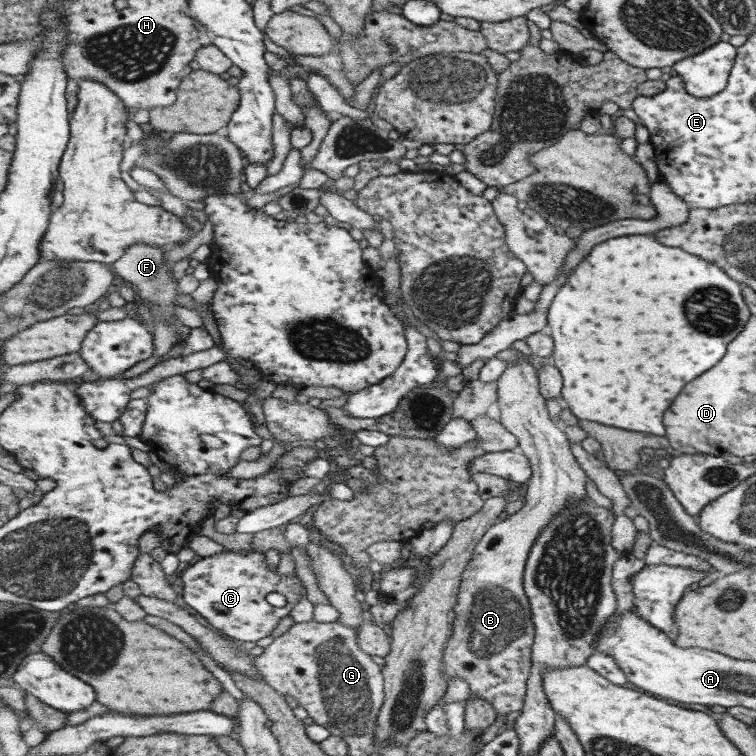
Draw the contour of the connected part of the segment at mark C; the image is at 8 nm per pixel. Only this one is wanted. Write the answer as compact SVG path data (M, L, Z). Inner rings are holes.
M253 548L238 552L225 550L202 558L188 567L181 578L184 602L226 638L242 642L257 642L261 638L271 637L281 618L289 616L295 604L299 604L299 600L307 594L307 588L303 586L303 580L299 576L281 575L277 567L271 570L263 553ZM273 591L285 596L285 606L275 607L267 602L267 594Z

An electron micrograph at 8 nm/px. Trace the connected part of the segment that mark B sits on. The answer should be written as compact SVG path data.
M517 360L512 365L509 364L509 366L507 366L507 370L503 372L498 381L499 390L497 390L497 392L499 393L499 398L497 400L497 404L500 410L500 422L518 439L519 450L521 450L521 452L531 462L533 476L531 477L531 480L528 480L526 483L527 494L525 496L526 501L523 508L515 514L507 516L506 519L503 519L493 525L485 533L484 539L477 544L476 554L473 555L473 560L472 563L469 564L468 570L464 572L464 583L461 584L461 592L460 595L457 596L459 597L459 600L457 600L456 606L456 623L455 626L453 626L454 631L452 640L449 641L449 647L444 653L444 662L447 666L446 680L451 679L451 677L460 677L463 678L469 685L468 700L470 700L470 698L474 698L474 696L480 696L480 698L484 698L484 700L491 702L493 707L496 708L498 714L506 713L507 715L510 712L518 710L523 711L526 697L529 692L529 678L532 676L532 649L535 645L537 631L532 617L532 604L529 602L528 593L524 587L524 572L526 571L529 555L532 554L532 548L533 546L536 546L537 540L541 538L541 531L545 530L545 527L549 526L549 523L553 522L553 517L555 517L559 511L563 511L563 508L565 507L571 507L571 503L575 503L577 499L587 499L587 482L589 482L591 478L589 478L589 475L585 472L585 470L583 470L583 468L581 468L581 464L579 464L577 457L573 454L570 442L567 440L567 434L563 431L563 426L560 423L553 422L553 418L551 418L551 414L549 414L549 410L547 410L547 404L545 401L546 398L544 397L544 393L540 390L539 370L535 368L535 366L532 366L531 362L528 363L527 360Z

